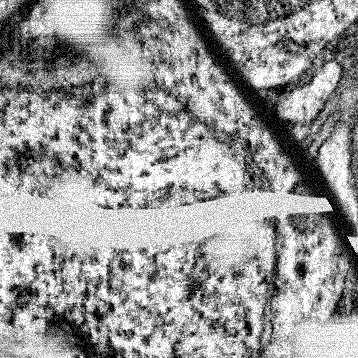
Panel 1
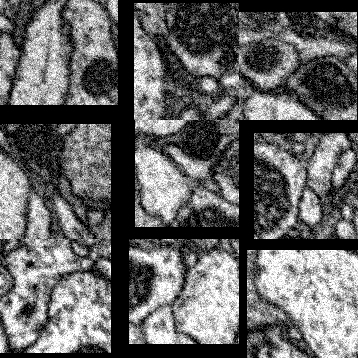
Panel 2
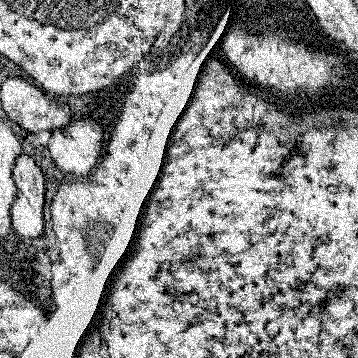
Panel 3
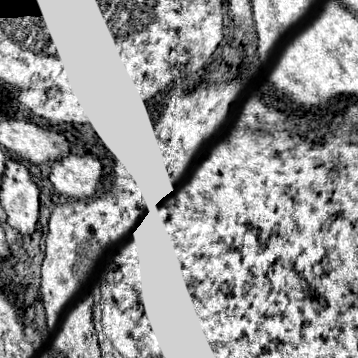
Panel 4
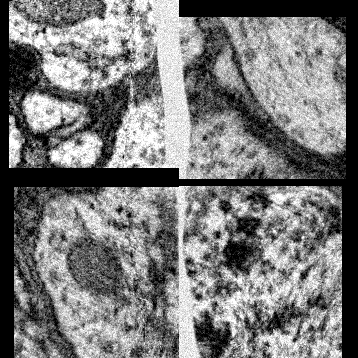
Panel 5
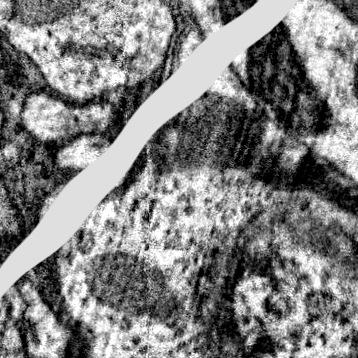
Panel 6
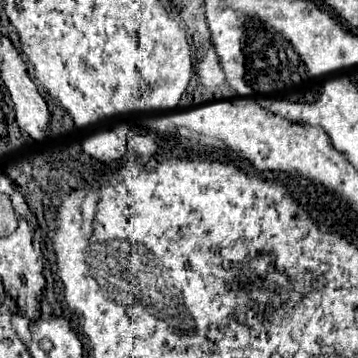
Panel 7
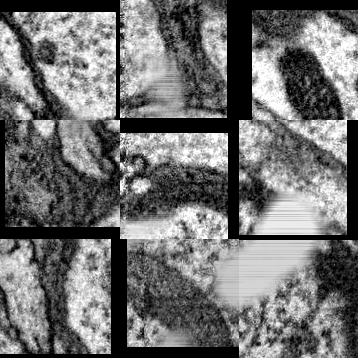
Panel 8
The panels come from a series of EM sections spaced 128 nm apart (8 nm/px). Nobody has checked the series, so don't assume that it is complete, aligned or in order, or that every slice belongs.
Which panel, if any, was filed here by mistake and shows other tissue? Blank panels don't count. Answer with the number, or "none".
2

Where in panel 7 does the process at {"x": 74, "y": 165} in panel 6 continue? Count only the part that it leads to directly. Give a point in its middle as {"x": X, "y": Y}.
{"x": 109, "y": 142}

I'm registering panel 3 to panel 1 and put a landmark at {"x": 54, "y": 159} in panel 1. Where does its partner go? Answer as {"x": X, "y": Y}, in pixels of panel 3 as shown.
{"x": 317, "y": 187}

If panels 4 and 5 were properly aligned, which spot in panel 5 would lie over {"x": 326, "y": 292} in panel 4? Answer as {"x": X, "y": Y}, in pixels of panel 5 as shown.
{"x": 322, "y": 309}

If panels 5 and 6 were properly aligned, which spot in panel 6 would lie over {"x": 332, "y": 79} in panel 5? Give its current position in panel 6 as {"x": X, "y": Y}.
{"x": 348, "y": 74}

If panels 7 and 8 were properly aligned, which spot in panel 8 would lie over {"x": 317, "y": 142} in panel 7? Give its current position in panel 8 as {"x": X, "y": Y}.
{"x": 313, "y": 157}

